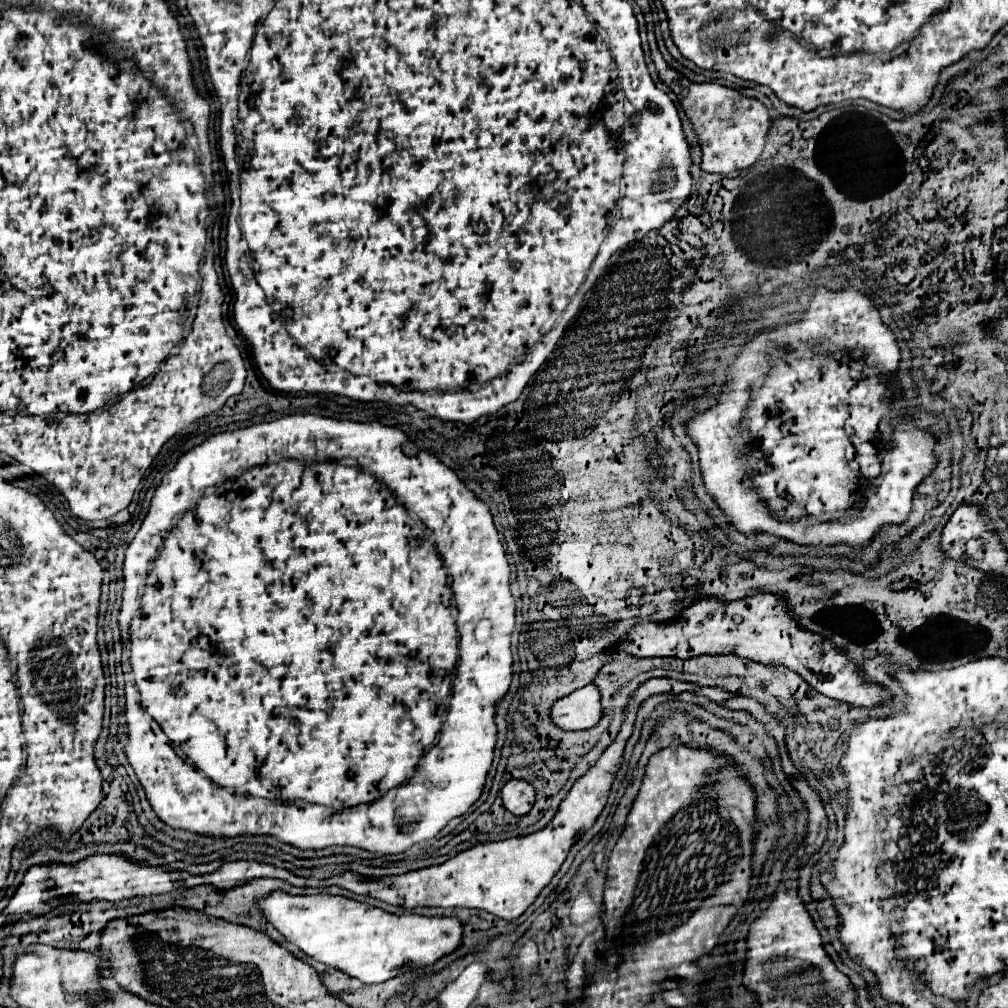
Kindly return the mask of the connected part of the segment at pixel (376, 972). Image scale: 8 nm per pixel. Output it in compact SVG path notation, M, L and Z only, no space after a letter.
M274 890L268 896L256 900L258 910L288 942L298 946L306 956L332 966L352 978L358 978L364 984L384 982L400 974L404 966L428 966L434 964L444 954L450 954L460 946L462 926L454 918L440 918L440 916L396 916L388 914L380 908L374 908L364 902L356 902L344 896L330 896L330 894L316 894L316 896L292 896L288 892Z

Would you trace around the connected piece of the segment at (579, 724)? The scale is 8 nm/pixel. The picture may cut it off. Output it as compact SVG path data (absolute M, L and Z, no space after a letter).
M594 684L570 692L558 698L550 708L550 720L562 730L586 730L592 728L602 716L600 692Z

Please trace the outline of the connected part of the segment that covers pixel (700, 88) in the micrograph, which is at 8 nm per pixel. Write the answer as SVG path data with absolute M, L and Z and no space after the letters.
M652 54L652 60L656 64L660 80L672 88L672 92L678 96L678 102L682 104L686 116L694 124L694 130L696 130L696 136L698 136L698 142L702 148L700 168L726 176L736 170L754 166L766 146L768 134L774 124L770 120L768 108L760 100L744 98L744 96L740 96L732 102L722 102L722 100L730 100L730 98L720 98L720 84L690 82L678 70L668 66L666 60L662 58L662 54Z

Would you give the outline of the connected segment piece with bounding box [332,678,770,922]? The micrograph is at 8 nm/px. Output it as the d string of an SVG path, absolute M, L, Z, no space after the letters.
M650 678L644 684L640 684L632 696L628 698L628 706L624 710L624 722L618 732L618 736L612 740L612 744L602 752L602 756L596 760L594 766L588 768L584 776L580 776L566 798L560 802L554 818L550 824L538 832L532 832L528 836L520 838L508 838L500 842L480 842L468 850L462 850L454 858L446 860L440 866L428 866L422 870L406 872L400 876L384 876L384 878L358 878L354 872L336 874L332 882L336 882L342 888L348 888L354 894L368 894L372 898L378 898L392 906L402 908L416 908L416 906L440 906L440 908L478 908L486 910L498 918L504 918L512 922L518 918L540 894L540 890L552 880L552 876L562 866L570 846L576 842L576 836L590 828L602 808L608 800L608 790L612 786L612 780L616 776L616 770L620 766L620 756L624 750L626 740L632 734L634 726L634 714L642 700L646 700L652 694L662 692L684 692L684 690L696 690L698 694L708 696L710 700L722 702L730 710L748 710L758 720L766 722L770 720L770 714L766 712L764 704L760 704L752 696L744 696L740 692L730 692L720 686L698 686L692 682L680 682L674 678Z

